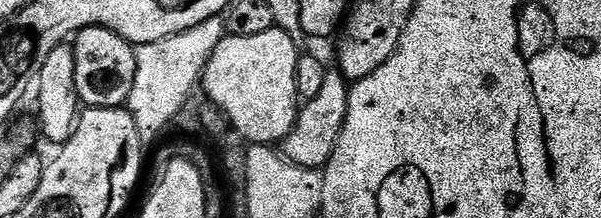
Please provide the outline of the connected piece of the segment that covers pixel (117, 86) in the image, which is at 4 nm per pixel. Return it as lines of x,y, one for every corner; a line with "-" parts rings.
84,27
78,31
71,46
75,53
75,89
86,108
125,107
131,97
136,75
136,53
119,32
106,27

